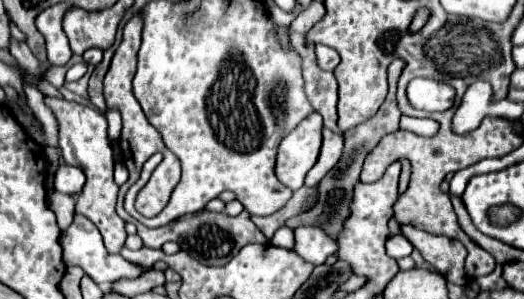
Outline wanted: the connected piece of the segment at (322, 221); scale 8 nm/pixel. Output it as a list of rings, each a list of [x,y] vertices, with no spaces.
[[[395,59],[391,65],[389,65],[389,69],[387,69],[387,81],[389,81],[389,93],[387,93],[387,97],[385,97],[385,101],[383,101],[383,105],[379,107],[379,111],[375,113],[375,117],[371,117],[371,119],[367,119],[365,123],[361,123],[361,125],[357,125],[357,127],[353,127],[353,129],[349,129],[349,131],[345,131],[343,133],[343,137],[345,137],[345,149],[343,149],[343,155],[341,155],[341,159],[337,161],[337,165],[323,177],[323,181],[319,183],[319,201],[317,201],[317,205],[313,207],[313,209],[309,209],[309,213],[301,213],[301,215],[297,215],[297,217],[293,217],[293,219],[287,219],[287,227],[289,229],[297,229],[297,227],[301,227],[301,225],[309,225],[309,227],[319,227],[319,229],[323,229],[329,237],[335,237],[335,235],[339,235],[341,231],[343,231],[343,225],[345,225],[345,221],[347,221],[347,217],[349,217],[349,209],[351,209],[351,199],[353,199],[353,189],[355,189],[355,181],[359,181],[359,173],[361,173],[361,167],[363,167],[363,163],[365,163],[365,157],[367,157],[367,153],[381,141],[381,137],[383,135],[387,135],[387,133],[393,133],[393,131],[397,131],[399,129],[399,117],[401,117],[401,113],[399,113],[398,105],[395,103],[395,89],[397,89],[397,79],[399,79],[399,75],[401,75],[401,71],[403,71],[403,61],[401,59]]]

